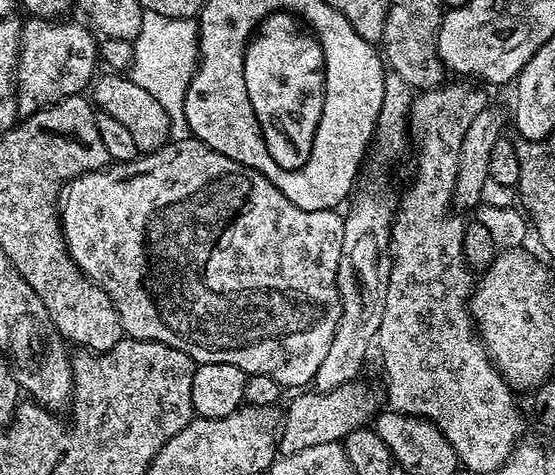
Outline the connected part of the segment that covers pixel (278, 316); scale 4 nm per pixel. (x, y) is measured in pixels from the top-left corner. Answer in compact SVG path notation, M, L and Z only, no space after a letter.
M187 138L188 140L179 140L174 142L168 142L163 145L162 148L158 148L155 152L149 152L140 155L134 161L135 169L132 172L127 172L124 176L118 176L117 173L111 172L112 170L100 170L98 172L86 172L83 176L78 176L77 179L71 181L68 185L71 189L71 196L79 196L79 202L81 202L81 194L85 192L85 198L87 198L87 192L89 192L89 200L83 200L81 206L85 206L85 210L89 214L85 214L87 224L89 224L89 264L91 264L91 252L109 252L109 250L117 250L117 288L113 292L106 292L105 296L111 304L115 303L114 315L117 317L117 324L120 329L132 340L151 340L155 344L164 344L166 348L172 348L178 352L183 352L190 358L196 365L200 364L228 364L229 366L237 366L243 372L246 372L248 376L268 376L273 378L279 383L280 389L287 390L287 388L299 388L302 384L310 385L314 381L317 370L321 370L321 362L325 358L326 352L329 350L329 342L333 342L333 330L337 326L339 321L339 285L337 283L341 275L341 267L339 268L339 256L344 255L345 245L343 242L343 220L340 213L335 210L328 210L325 212L306 212L288 203L286 198L280 196L276 189L266 182L258 182L254 184L250 180L252 177L248 175L246 171L237 170L235 161L223 156L219 152L211 151L206 144L202 144L201 141L194 138Z

